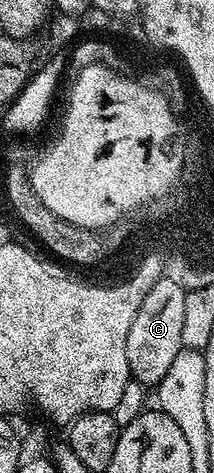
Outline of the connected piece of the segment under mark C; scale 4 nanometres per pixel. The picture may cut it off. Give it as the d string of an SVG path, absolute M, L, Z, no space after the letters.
M171 276L159 278L146 292L146 300L138 308L134 316L134 324L130 324L130 336L126 336L126 360L130 364L132 378L145 388L155 387L170 372L170 364L174 364L174 356L185 349L182 338L182 324L185 319L186 292L174 284Z

